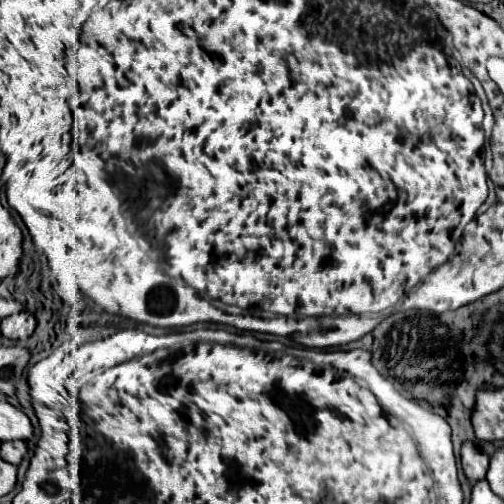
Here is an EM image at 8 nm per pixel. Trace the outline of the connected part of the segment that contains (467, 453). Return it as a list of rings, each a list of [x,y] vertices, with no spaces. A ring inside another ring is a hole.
[[[472,440],[464,442],[464,446],[462,446],[462,468],[472,482],[486,476],[488,460],[490,460],[490,456],[486,452],[482,452]]]

